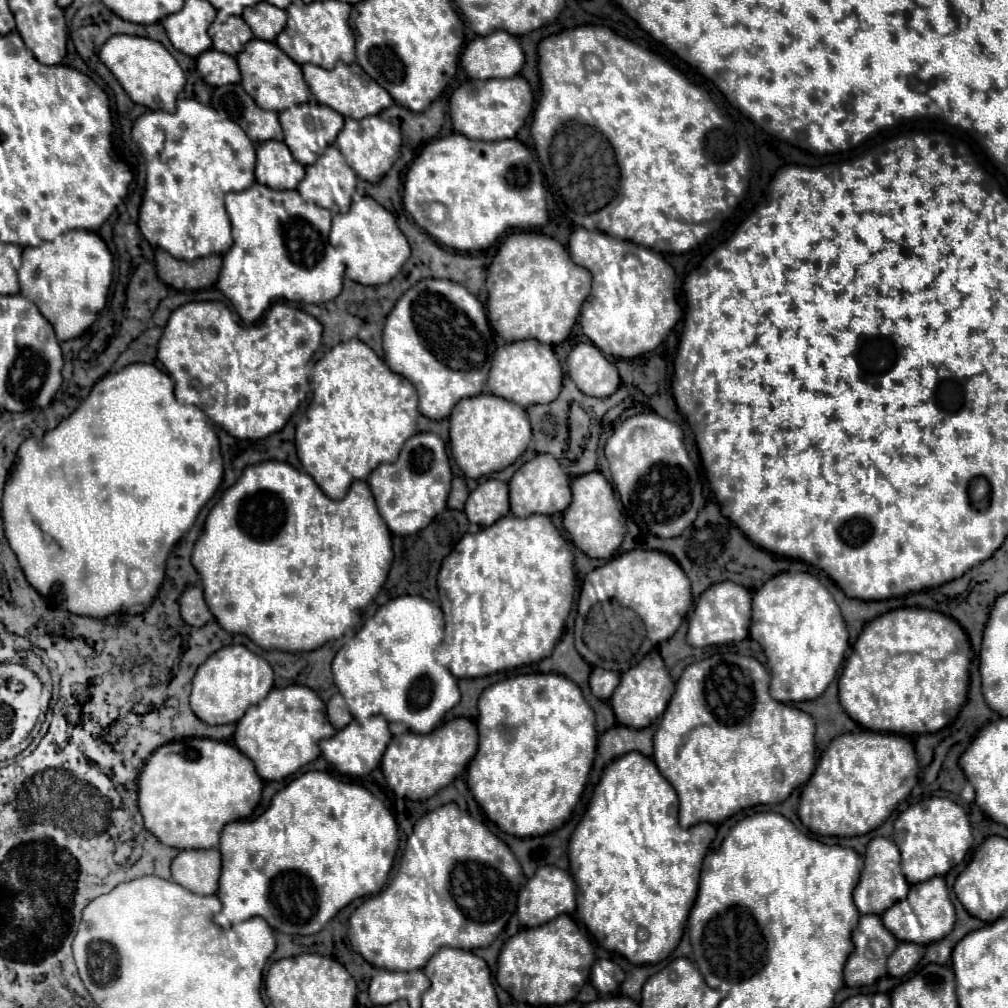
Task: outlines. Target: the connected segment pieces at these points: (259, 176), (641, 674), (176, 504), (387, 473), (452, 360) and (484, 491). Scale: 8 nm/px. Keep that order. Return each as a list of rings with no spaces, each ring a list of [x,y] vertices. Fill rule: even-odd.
[[[266,140],[266,144],[256,146],[256,182],[266,184],[274,190],[294,190],[304,176],[304,166],[298,164],[288,146],[278,140]]]
[[[654,648],[642,658],[642,662],[638,666],[634,666],[622,674],[622,680],[620,680],[618,688],[614,690],[614,696],[610,698],[610,706],[616,714],[618,724],[628,726],[628,728],[646,728],[662,716],[672,694],[674,694],[674,682],[664,666],[662,656]]]
[[[130,364],[122,368],[120,372],[106,374],[106,378],[98,380],[94,388],[90,390],[88,398],[66,420],[62,420],[54,430],[46,432],[40,440],[38,438],[24,440],[18,450],[18,462],[14,464],[10,472],[10,478],[4,486],[4,498],[2,498],[6,538],[18,556],[18,562],[26,574],[26,580],[40,594],[60,602],[68,612],[94,616],[94,618],[106,618],[120,610],[124,614],[136,614],[136,612],[146,610],[156,598],[158,586],[164,578],[164,564],[166,564],[168,554],[174,550],[176,542],[188,532],[188,528],[194,524],[202,506],[212,498],[218,484],[222,482],[222,454],[220,454],[218,436],[214,434],[212,426],[208,424],[200,408],[176,402],[172,388],[174,384],[168,378],[168,374],[160,372],[156,366]]]
[[[420,432],[406,440],[396,462],[380,464],[368,478],[376,498],[378,512],[386,520],[392,534],[414,534],[430,524],[430,520],[446,508],[452,470],[444,450],[444,442],[430,432]]]
[[[426,278],[426,280],[420,280],[418,284],[414,284],[412,288],[408,288],[396,302],[396,306],[392,308],[390,316],[386,318],[386,324],[384,324],[384,332],[382,332],[382,348],[384,348],[384,354],[386,354],[386,364],[390,366],[392,372],[408,378],[416,392],[418,392],[418,410],[426,416],[426,418],[432,418],[432,420],[442,420],[446,416],[450,416],[454,404],[466,396],[476,396],[484,390],[484,384],[488,380],[488,374],[490,374],[490,364],[492,364],[492,358],[494,358],[494,350],[496,350],[496,344],[494,344],[494,336],[492,336],[492,330],[490,330],[490,324],[488,324],[488,318],[486,318],[486,310],[482,306],[482,302],[470,294],[462,284],[454,284],[452,280],[440,280],[440,278]]]
[[[486,480],[470,492],[464,508],[470,522],[478,526],[490,526],[498,518],[510,512],[508,506],[508,484],[500,480]]]

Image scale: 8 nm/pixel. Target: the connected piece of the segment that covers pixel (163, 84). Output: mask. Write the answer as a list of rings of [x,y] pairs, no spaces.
[[[118,34],[106,40],[106,44],[100,50],[100,60],[108,66],[108,70],[116,76],[116,80],[122,84],[122,88],[134,102],[150,110],[174,112],[176,98],[186,84],[186,76],[174,60],[174,56],[160,42],[152,38]]]

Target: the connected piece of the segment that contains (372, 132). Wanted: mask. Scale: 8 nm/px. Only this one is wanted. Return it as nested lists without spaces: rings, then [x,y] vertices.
[[[366,116],[362,120],[346,118],[344,128],[336,138],[336,146],[346,156],[346,162],[350,164],[358,178],[376,182],[390,170],[390,166],[400,154],[400,132],[396,126],[392,126],[388,120],[380,116]]]

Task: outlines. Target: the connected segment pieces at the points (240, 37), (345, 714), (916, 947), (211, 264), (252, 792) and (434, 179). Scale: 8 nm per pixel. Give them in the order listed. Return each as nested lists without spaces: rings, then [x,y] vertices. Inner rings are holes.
[[[226,16],[212,22],[210,38],[216,50],[236,56],[238,52],[242,52],[244,44],[252,40],[252,32],[250,26],[240,16]]]
[[[334,694],[330,698],[330,702],[328,702],[328,718],[330,718],[330,722],[332,722],[332,726],[336,730],[344,728],[352,720],[352,714],[348,712],[346,702],[344,702],[344,698],[340,694]]]
[[[900,942],[888,960],[888,974],[896,978],[906,976],[918,966],[918,962],[922,960],[922,954],[924,954],[924,946],[914,942]]]
[[[156,250],[156,270],[162,282],[174,286],[176,290],[200,290],[216,284],[218,272],[222,268],[222,256],[212,254],[198,260],[178,260],[170,256],[166,250]],[[188,286],[188,288],[184,288]]]
[[[182,738],[156,748],[140,768],[138,774],[138,808],[142,812],[146,830],[152,832],[162,844],[184,848],[214,848],[220,840],[224,824],[252,816],[260,803],[262,778],[256,774],[252,760],[238,752],[226,740],[210,738]]]
[[[458,132],[432,140],[414,158],[404,178],[404,208],[424,232],[428,232],[446,248],[454,248],[462,252],[484,250],[496,240],[500,240],[510,228],[530,230],[544,226],[548,222],[544,176],[530,150],[516,138],[482,142],[482,140],[470,140]],[[438,204],[446,212],[444,218],[432,216],[432,208]]]

